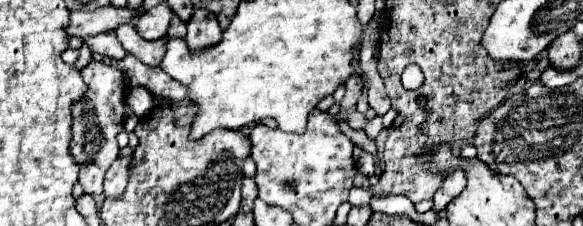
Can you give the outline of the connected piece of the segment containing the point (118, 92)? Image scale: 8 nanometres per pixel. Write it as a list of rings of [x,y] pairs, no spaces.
[[[92,60],[84,70],[82,78],[88,84],[88,98],[80,100],[72,108],[74,126],[72,126],[72,144],[70,154],[74,162],[80,166],[80,186],[86,194],[102,194],[104,174],[118,158],[118,142],[116,134],[124,128],[124,96],[126,84],[124,74],[114,64],[104,64]]]

